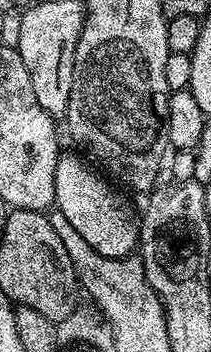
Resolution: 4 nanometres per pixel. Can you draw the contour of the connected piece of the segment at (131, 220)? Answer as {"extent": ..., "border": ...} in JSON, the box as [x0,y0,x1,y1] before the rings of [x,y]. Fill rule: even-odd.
{"extent":[54,151,140,259],"border":[[[65,151],[58,158],[58,166],[54,170],[55,207],[60,209],[62,214],[66,216],[67,221],[70,222],[70,225],[78,230],[82,238],[84,238],[98,254],[105,255],[106,258],[112,259],[131,257],[133,253],[137,251],[140,243],[140,226],[137,213],[132,213],[131,206],[107,184],[109,181],[105,179],[83,155],[80,156],[75,156],[74,153]]]}

